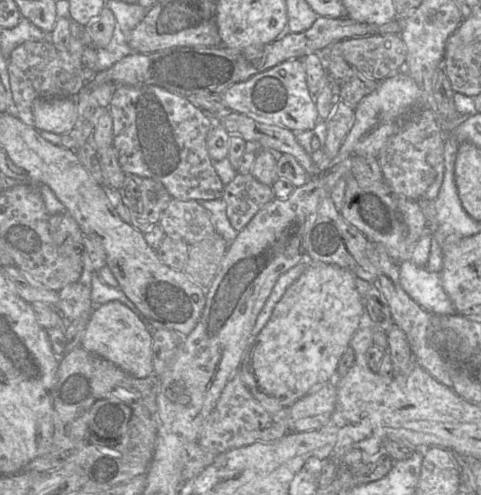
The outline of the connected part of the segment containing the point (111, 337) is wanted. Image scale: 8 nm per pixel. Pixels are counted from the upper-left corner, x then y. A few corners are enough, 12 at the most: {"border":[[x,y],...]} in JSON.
{"border":[[120,301],[94,307],[81,346],[135,378],[152,332]]}

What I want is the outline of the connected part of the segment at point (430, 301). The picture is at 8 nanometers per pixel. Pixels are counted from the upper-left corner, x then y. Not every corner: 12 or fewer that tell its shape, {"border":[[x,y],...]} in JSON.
{"border":[[411,260],[399,263],[399,283],[423,309],[456,314],[440,273]]}

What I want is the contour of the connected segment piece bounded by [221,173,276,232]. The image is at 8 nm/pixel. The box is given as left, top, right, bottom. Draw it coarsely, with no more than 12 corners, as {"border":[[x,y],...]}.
{"border":[[250,173],[224,185],[221,199],[239,232],[275,198]]}

